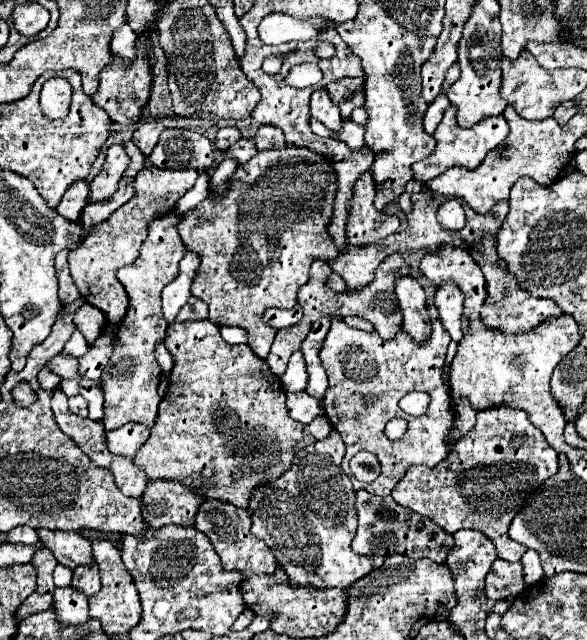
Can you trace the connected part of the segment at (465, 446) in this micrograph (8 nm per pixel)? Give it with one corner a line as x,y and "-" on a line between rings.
499,406
477,412
477,424
459,440
439,466
411,466
397,482
391,496
409,510
431,518
445,532
461,528
483,532
493,540
499,558
519,562
527,552
507,534
511,520
525,498
557,472
557,452
531,424
527,412

